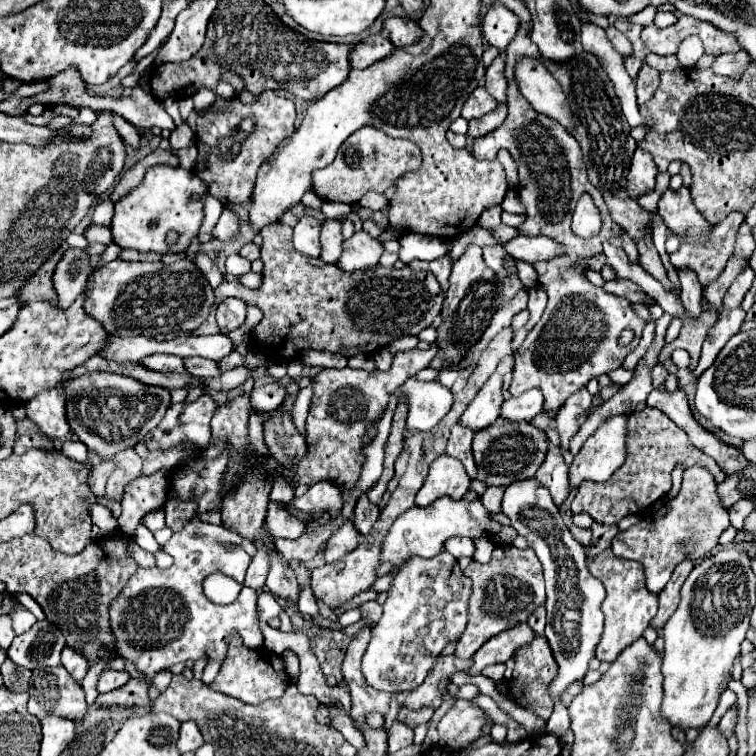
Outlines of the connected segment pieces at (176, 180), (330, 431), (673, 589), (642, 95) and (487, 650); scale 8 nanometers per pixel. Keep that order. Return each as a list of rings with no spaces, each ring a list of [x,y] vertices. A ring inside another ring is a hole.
[[[155,165],[145,173],[143,183],[131,191],[127,197],[115,203],[115,215],[111,223],[113,241],[123,249],[137,251],[159,251],[159,253],[181,253],[187,249],[191,239],[197,235],[203,221],[203,201],[189,201],[193,193],[205,195],[209,189],[197,175],[189,173],[183,167]],[[175,231],[179,239],[169,245],[167,233]]]
[[[437,341],[431,343],[427,351],[419,349],[409,349],[393,357],[393,365],[387,371],[361,371],[361,369],[321,369],[315,379],[315,393],[313,401],[309,407],[309,417],[307,417],[307,451],[297,463],[297,467],[281,467],[277,459],[271,455],[265,455],[265,461],[269,467],[269,485],[275,483],[277,475],[285,479],[287,485],[293,489],[299,485],[315,485],[319,481],[331,481],[335,483],[341,491],[353,489],[361,465],[365,463],[363,447],[365,447],[365,431],[369,429],[369,423],[377,423],[383,417],[383,411],[387,409],[389,397],[399,393],[401,383],[405,379],[417,375],[421,369],[429,367],[429,363],[435,359],[439,353]]]
[[[683,561],[683,563],[673,571],[673,575],[671,575],[669,583],[665,585],[665,589],[659,593],[659,611],[657,611],[655,619],[651,621],[651,627],[653,627],[655,631],[659,631],[659,629],[667,623],[667,619],[673,615],[673,611],[677,609],[677,605],[679,605],[679,589],[681,589],[683,581],[687,579],[687,575],[691,573],[693,567],[695,567],[695,563]]]
[[[643,65],[637,79],[635,79],[635,83],[637,83],[637,101],[645,103],[653,97],[655,89],[659,85],[659,71],[649,67],[649,65]]]
[[[519,623],[517,627],[503,631],[501,635],[495,635],[487,643],[483,643],[481,649],[477,649],[477,653],[471,659],[473,665],[469,667],[467,675],[477,675],[481,669],[485,669],[487,665],[493,665],[493,663],[505,663],[507,659],[513,657],[515,649],[531,643],[533,637],[535,635],[527,623]]]

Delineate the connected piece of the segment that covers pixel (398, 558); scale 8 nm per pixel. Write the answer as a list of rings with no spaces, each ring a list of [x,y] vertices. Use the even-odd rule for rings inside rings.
[[[441,497],[435,503],[431,503],[429,507],[413,507],[395,519],[395,523],[389,527],[389,531],[381,543],[381,565],[389,563],[393,569],[397,569],[415,555],[425,557],[425,559],[439,555],[443,549],[443,543],[449,537],[455,537],[455,535],[463,535],[469,539],[477,539],[477,537],[485,537],[485,535],[495,537],[499,533],[499,529],[501,529],[501,525],[489,517],[487,509],[481,505],[479,499],[467,503],[463,499],[453,501],[449,497]]]

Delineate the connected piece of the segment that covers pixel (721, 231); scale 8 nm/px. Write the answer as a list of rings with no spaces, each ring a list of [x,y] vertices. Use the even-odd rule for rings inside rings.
[[[731,213],[725,221],[713,227],[709,245],[689,245],[681,243],[677,253],[671,253],[673,267],[691,267],[697,273],[701,287],[705,289],[721,271],[727,259],[733,255],[733,245],[737,239],[737,229],[743,223],[743,213]]]

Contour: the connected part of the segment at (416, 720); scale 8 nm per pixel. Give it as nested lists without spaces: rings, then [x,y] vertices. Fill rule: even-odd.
[[[429,707],[419,709],[419,711],[409,711],[409,709],[405,709],[405,711],[401,709],[399,711],[399,721],[413,729],[421,724],[427,723],[431,717],[433,717],[433,709],[429,709]]]

